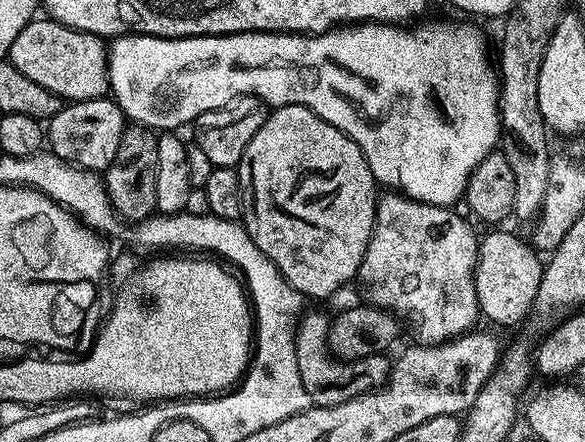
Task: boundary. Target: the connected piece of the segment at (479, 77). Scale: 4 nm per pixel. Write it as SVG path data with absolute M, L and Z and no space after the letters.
M359 24L356 25L354 31L351 28L343 28L340 30L333 30L329 33L320 34L292 34L289 32L238 32L232 36L184 36L178 40L168 40L161 36L144 36L142 34L128 34L126 36L117 36L110 41L109 51L107 54L107 78L109 81L109 92L113 97L119 109L122 110L124 117L128 121L134 122L136 125L152 130L179 130L182 124L187 126L194 125L195 120L201 114L205 114L209 110L217 110L221 106L230 104L231 101L238 98L238 96L260 96L264 102L269 106L275 108L284 108L292 104L293 106L305 106L309 110L313 110L313 114L317 114L321 118L325 118L325 122L329 122L333 126L337 126L337 130L344 132L349 138L353 138L353 142L357 142L357 146L361 146L361 150L365 154L365 162L369 162L369 170L373 174L376 185L382 186L384 189L398 190L402 195L410 198L410 200L419 200L423 204L438 204L440 206L454 205L455 196L462 197L467 191L467 183L473 174L473 170L481 163L482 160L496 151L497 145L501 140L501 125L499 123L499 89L501 87L500 81L497 79L496 69L487 61L487 50L483 46L480 34L473 28L423 28L420 32L405 32L407 31L401 26L390 25L376 25L376 24Z

